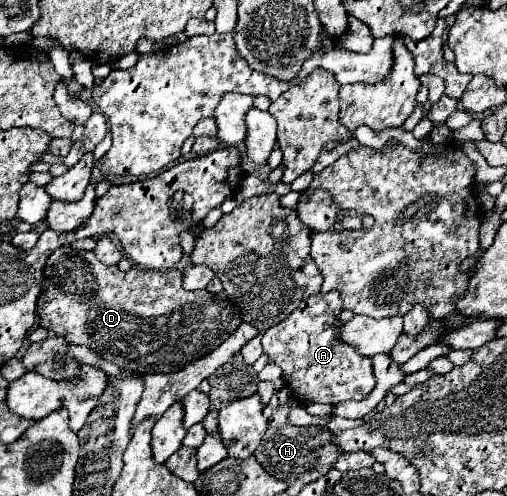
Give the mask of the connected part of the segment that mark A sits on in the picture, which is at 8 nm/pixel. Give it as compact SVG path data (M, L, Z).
M338 291L318 293L302 301L284 321L270 327L262 335L262 347L268 359L284 371L284 381L292 395L304 403L338 405L348 399L364 399L376 385L372 373L372 359L356 351L354 345L340 339L338 331L342 301Z

